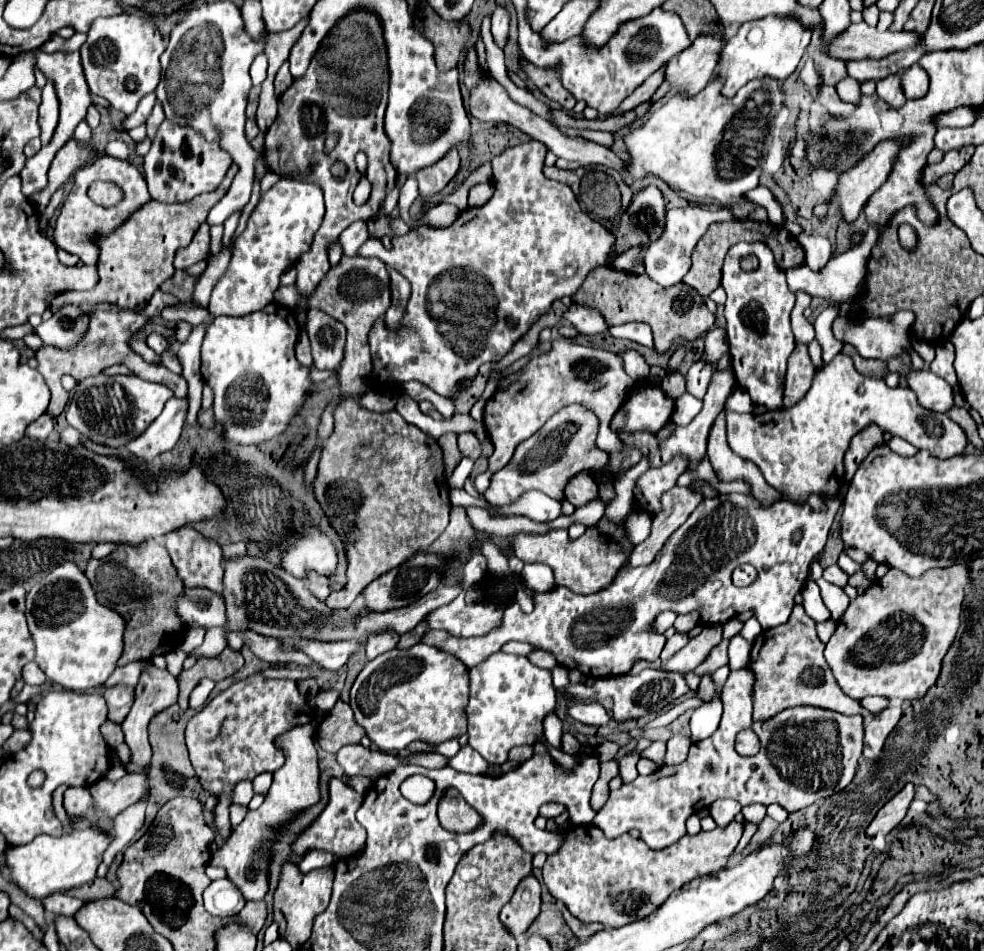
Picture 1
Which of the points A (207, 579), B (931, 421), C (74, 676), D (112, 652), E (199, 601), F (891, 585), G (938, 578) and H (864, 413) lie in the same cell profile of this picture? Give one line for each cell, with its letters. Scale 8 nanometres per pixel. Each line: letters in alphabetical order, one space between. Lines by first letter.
A
B H
C D
E
F G

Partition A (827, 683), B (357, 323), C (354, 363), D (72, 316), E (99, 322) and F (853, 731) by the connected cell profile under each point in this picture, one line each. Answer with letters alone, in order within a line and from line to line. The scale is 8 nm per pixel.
A
B C
D
E
F

